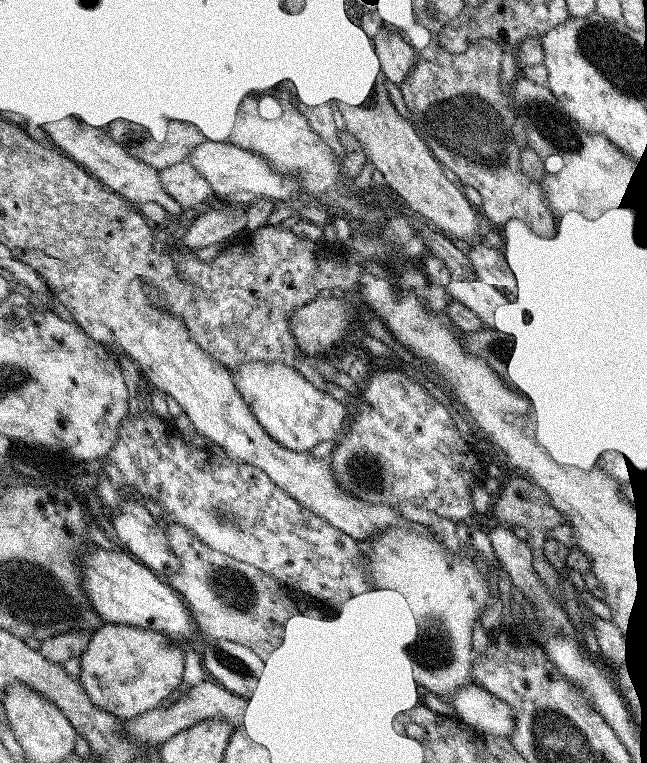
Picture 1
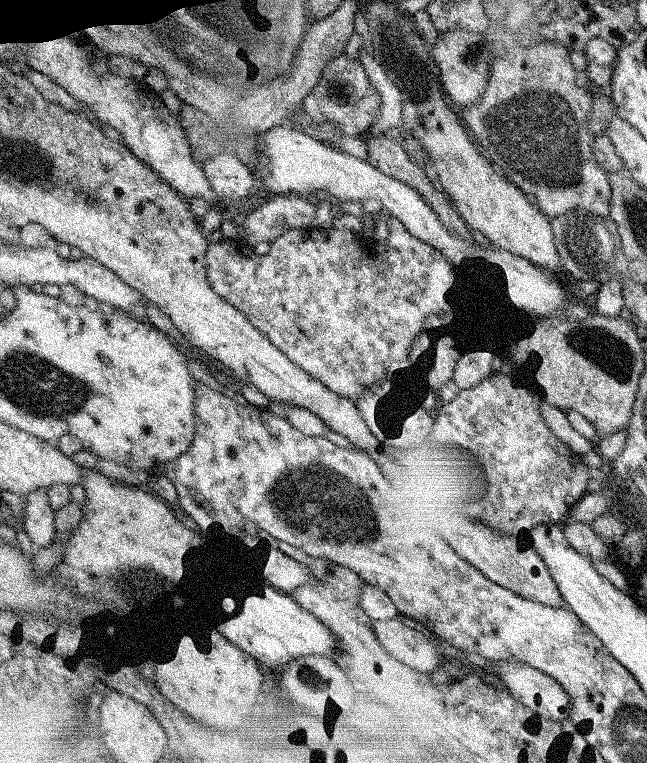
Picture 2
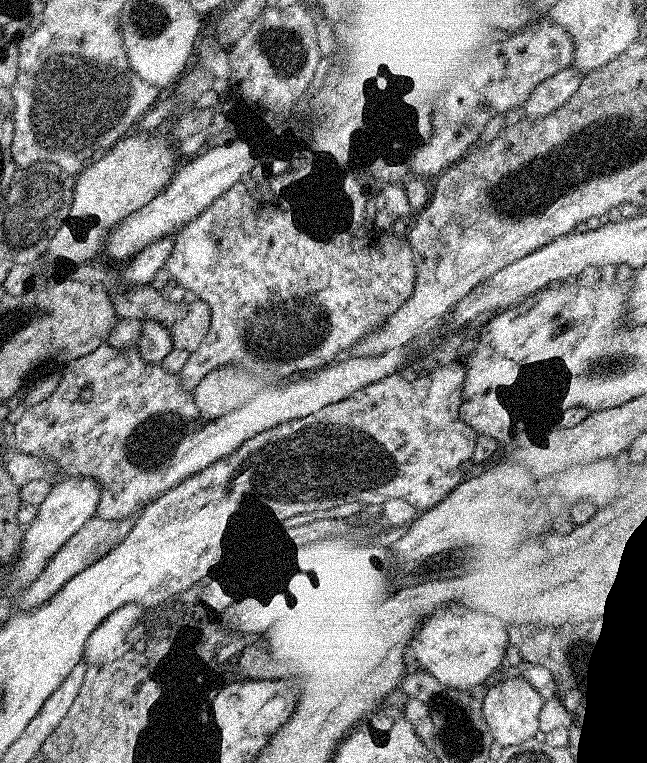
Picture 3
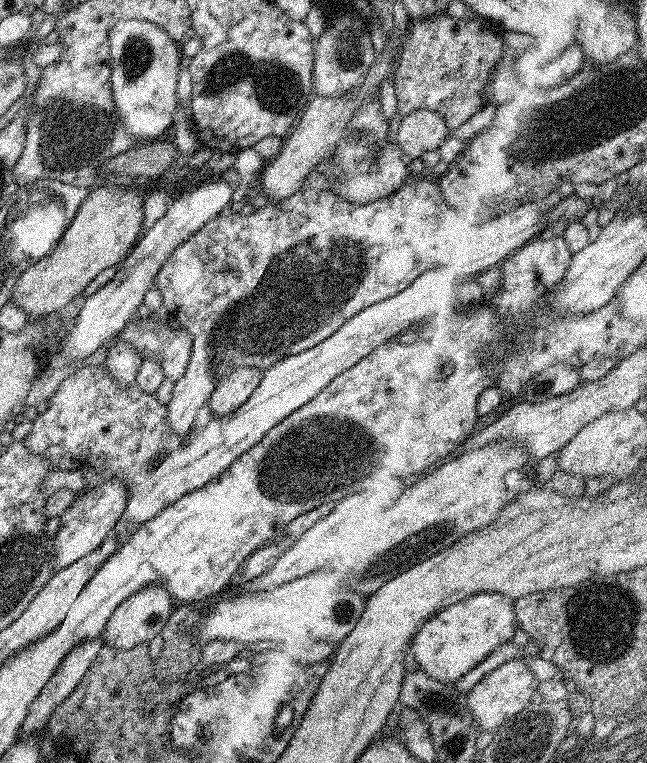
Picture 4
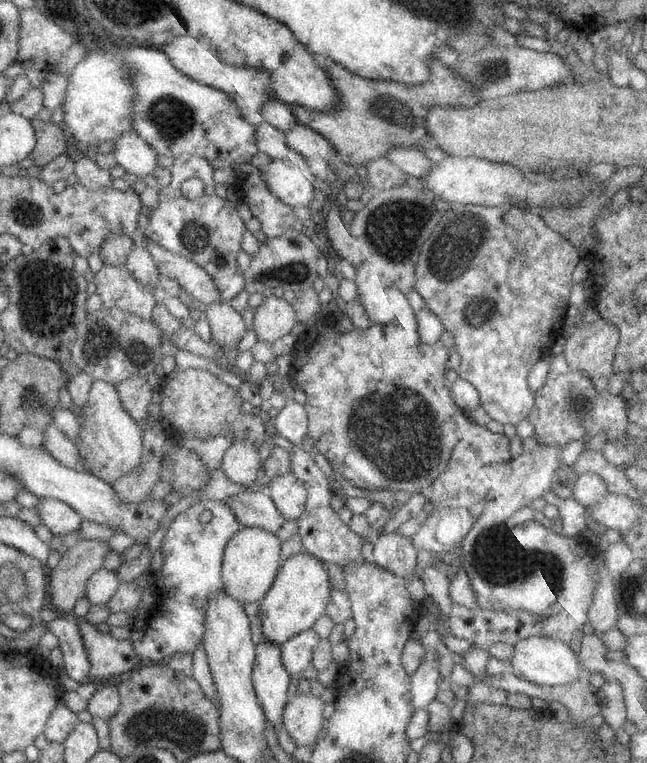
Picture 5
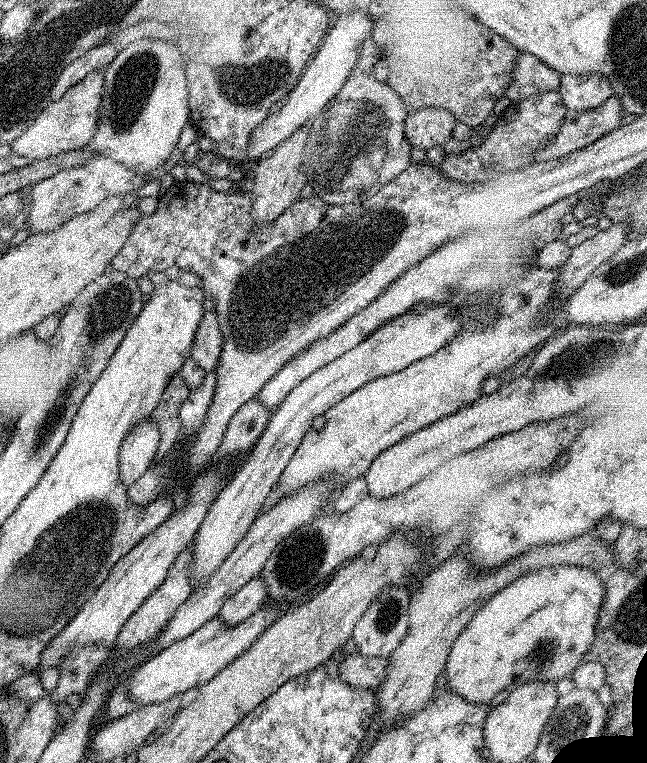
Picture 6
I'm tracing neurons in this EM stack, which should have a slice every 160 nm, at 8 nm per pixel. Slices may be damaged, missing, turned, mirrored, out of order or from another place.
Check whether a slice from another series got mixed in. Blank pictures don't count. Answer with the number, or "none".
5

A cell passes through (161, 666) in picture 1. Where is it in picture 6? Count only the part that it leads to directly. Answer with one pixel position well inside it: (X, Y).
(539, 628)

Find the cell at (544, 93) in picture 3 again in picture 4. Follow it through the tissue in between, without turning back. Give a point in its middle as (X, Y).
(570, 63)

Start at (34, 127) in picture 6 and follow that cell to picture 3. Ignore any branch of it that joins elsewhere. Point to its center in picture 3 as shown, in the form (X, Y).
(73, 92)

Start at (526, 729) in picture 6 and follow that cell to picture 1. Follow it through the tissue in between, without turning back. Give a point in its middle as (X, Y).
(46, 736)

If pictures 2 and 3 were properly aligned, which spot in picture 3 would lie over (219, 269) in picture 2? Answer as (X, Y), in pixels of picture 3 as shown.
(391, 271)

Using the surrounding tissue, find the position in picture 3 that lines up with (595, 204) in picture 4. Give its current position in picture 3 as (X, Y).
(614, 248)

